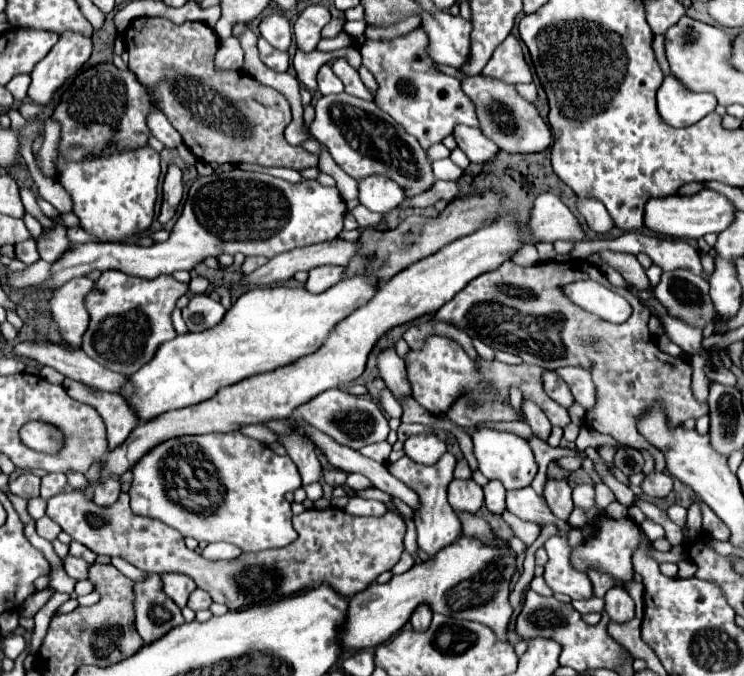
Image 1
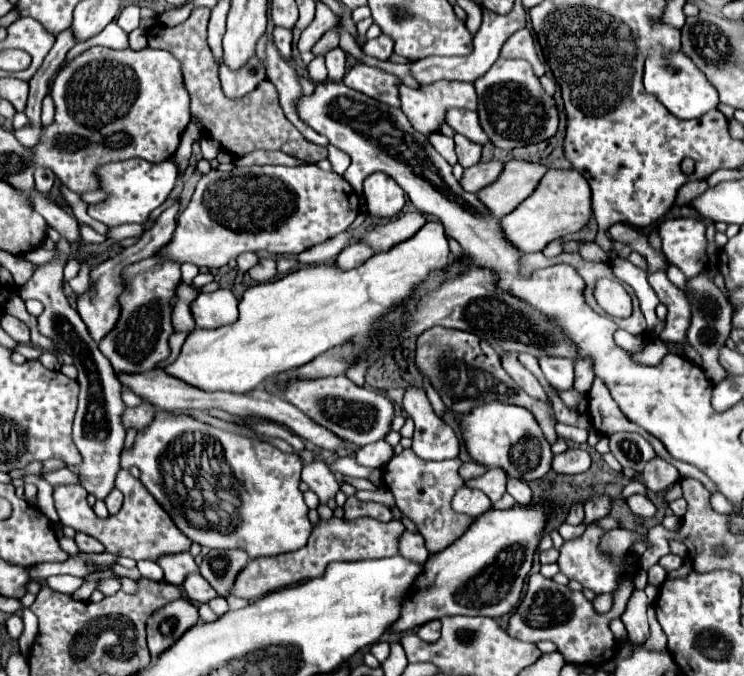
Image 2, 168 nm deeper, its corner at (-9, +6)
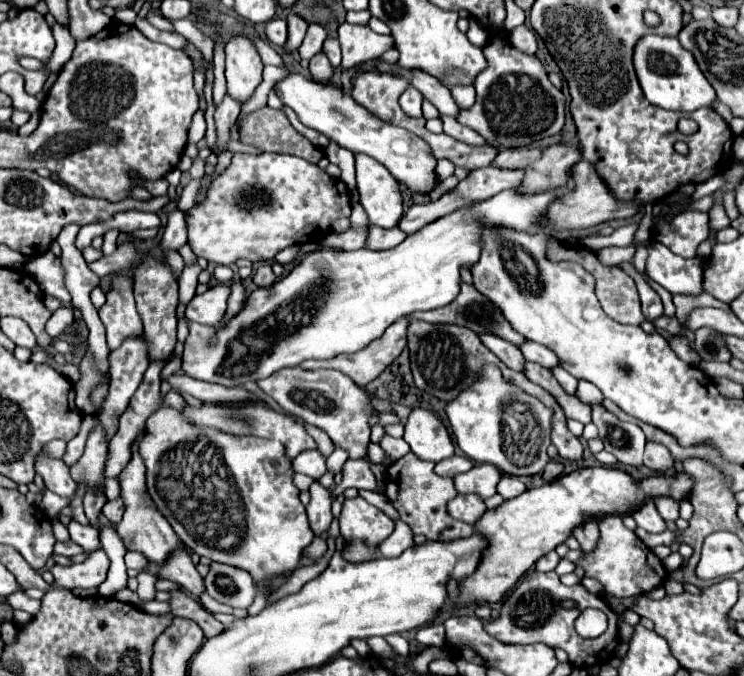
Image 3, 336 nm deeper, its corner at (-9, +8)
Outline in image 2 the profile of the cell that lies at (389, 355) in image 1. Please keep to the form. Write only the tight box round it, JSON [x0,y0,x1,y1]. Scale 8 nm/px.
[404,388,458,460]

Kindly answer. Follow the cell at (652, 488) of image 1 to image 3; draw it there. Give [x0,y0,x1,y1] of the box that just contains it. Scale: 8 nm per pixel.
[644,442,674,474]

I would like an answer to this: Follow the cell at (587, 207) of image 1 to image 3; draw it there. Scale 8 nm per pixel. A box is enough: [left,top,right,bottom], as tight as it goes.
[646,240,702,294]

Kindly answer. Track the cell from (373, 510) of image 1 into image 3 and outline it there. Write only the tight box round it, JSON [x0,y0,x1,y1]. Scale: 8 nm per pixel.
[340,496,394,546]

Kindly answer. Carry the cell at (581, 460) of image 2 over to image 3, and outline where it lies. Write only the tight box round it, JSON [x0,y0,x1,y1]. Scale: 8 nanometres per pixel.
[542,460,564,480]

